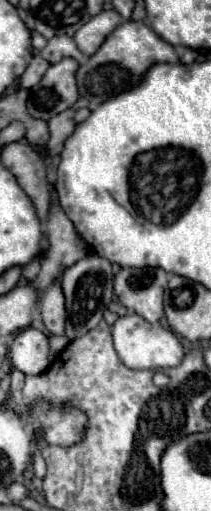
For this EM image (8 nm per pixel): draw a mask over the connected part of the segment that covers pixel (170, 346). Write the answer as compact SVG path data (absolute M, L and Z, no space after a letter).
M127 314L127 316L117 318L117 322L113 324L113 342L115 342L115 350L121 362L133 370L179 366L185 356L181 342L171 330L163 328L161 324L149 324L139 314Z

